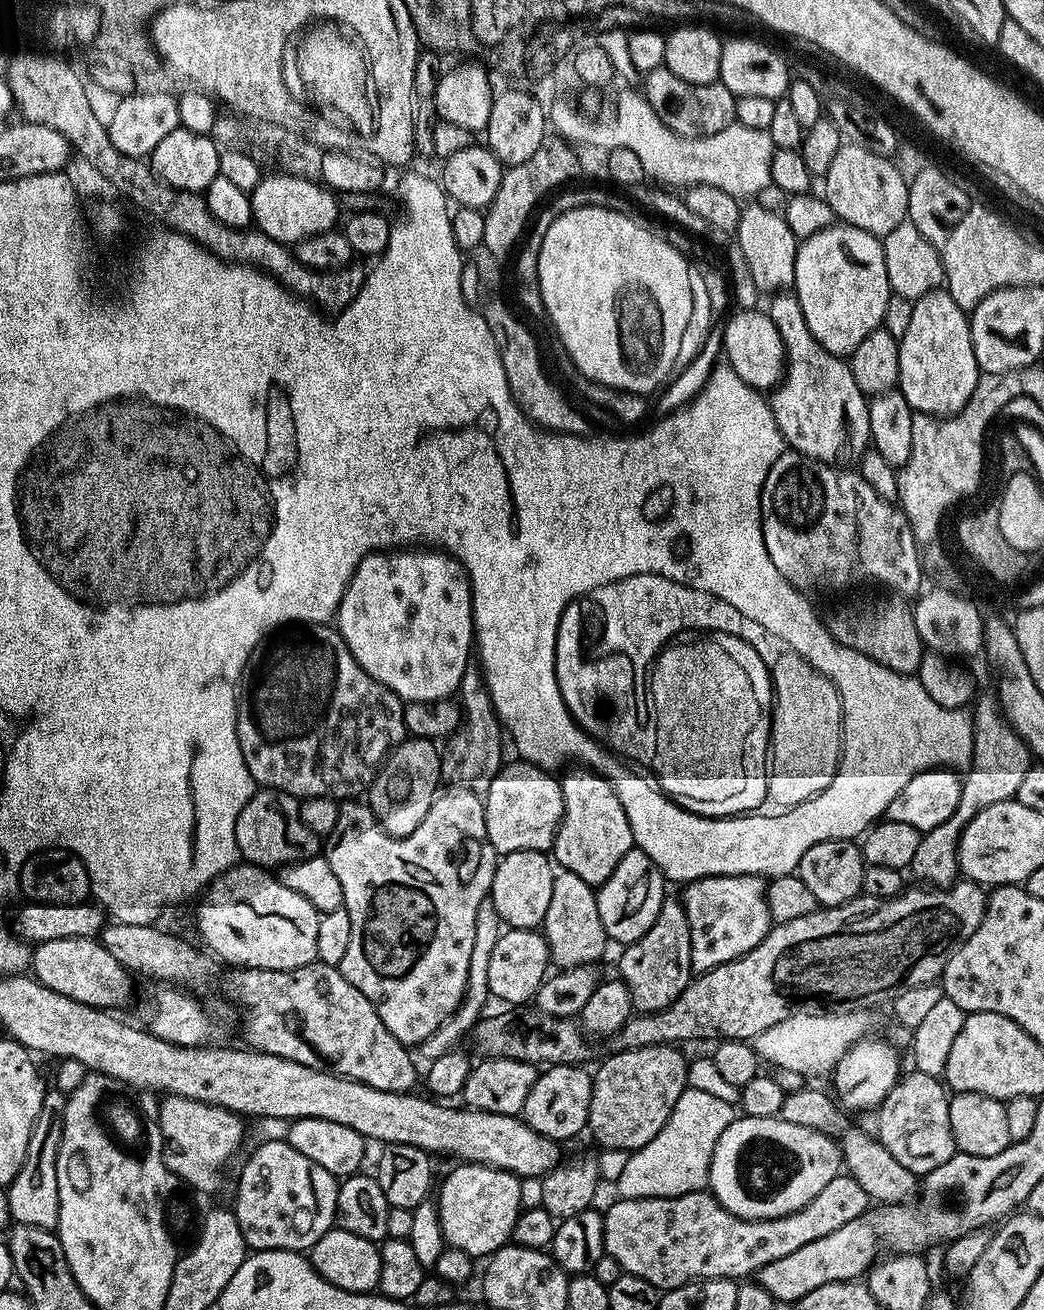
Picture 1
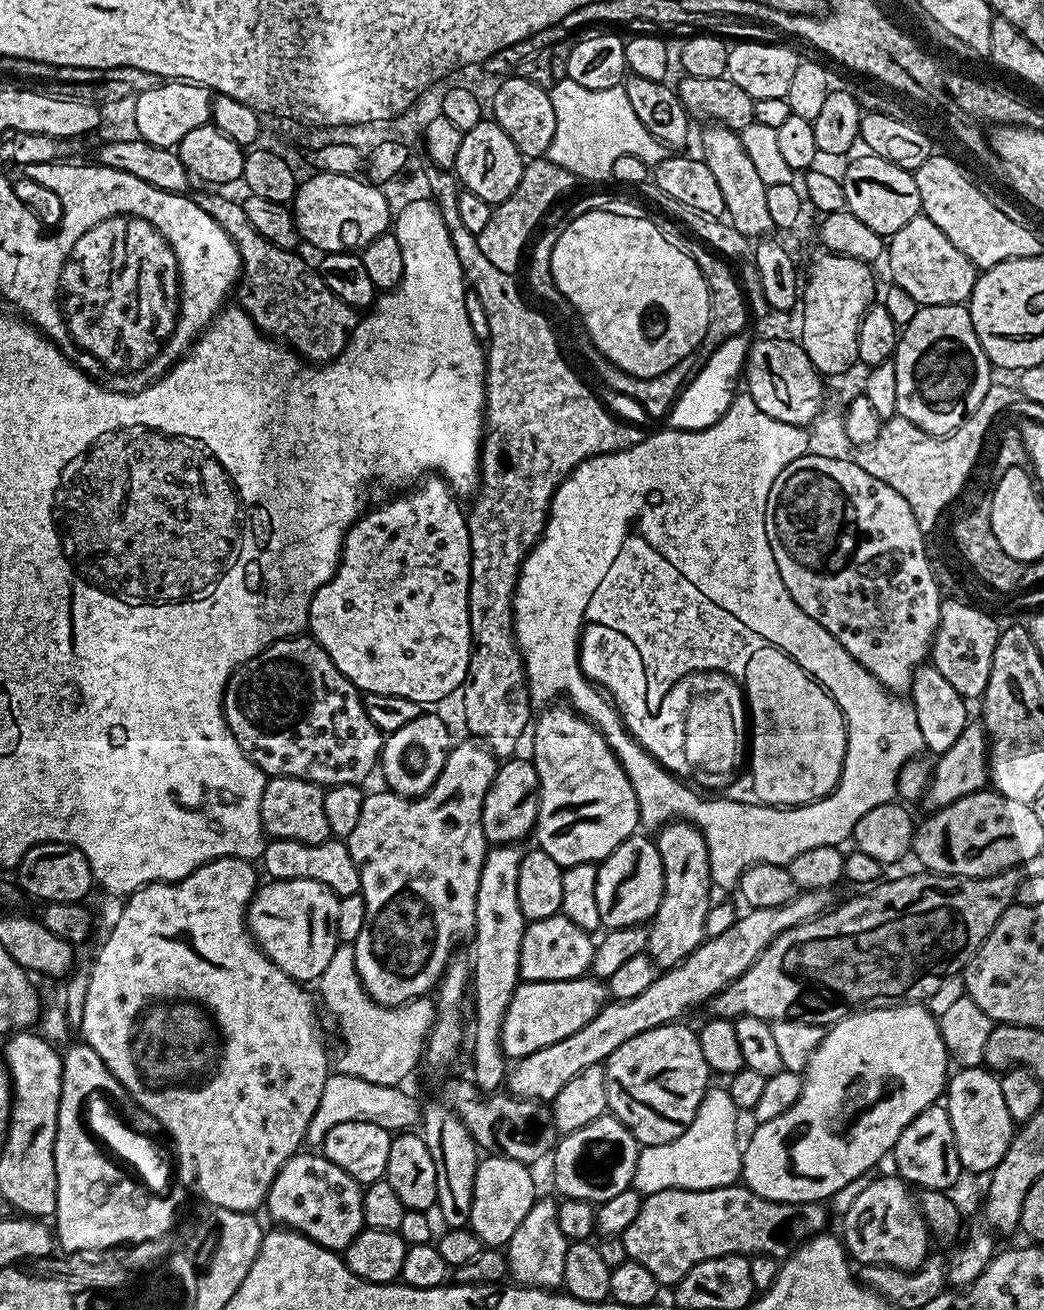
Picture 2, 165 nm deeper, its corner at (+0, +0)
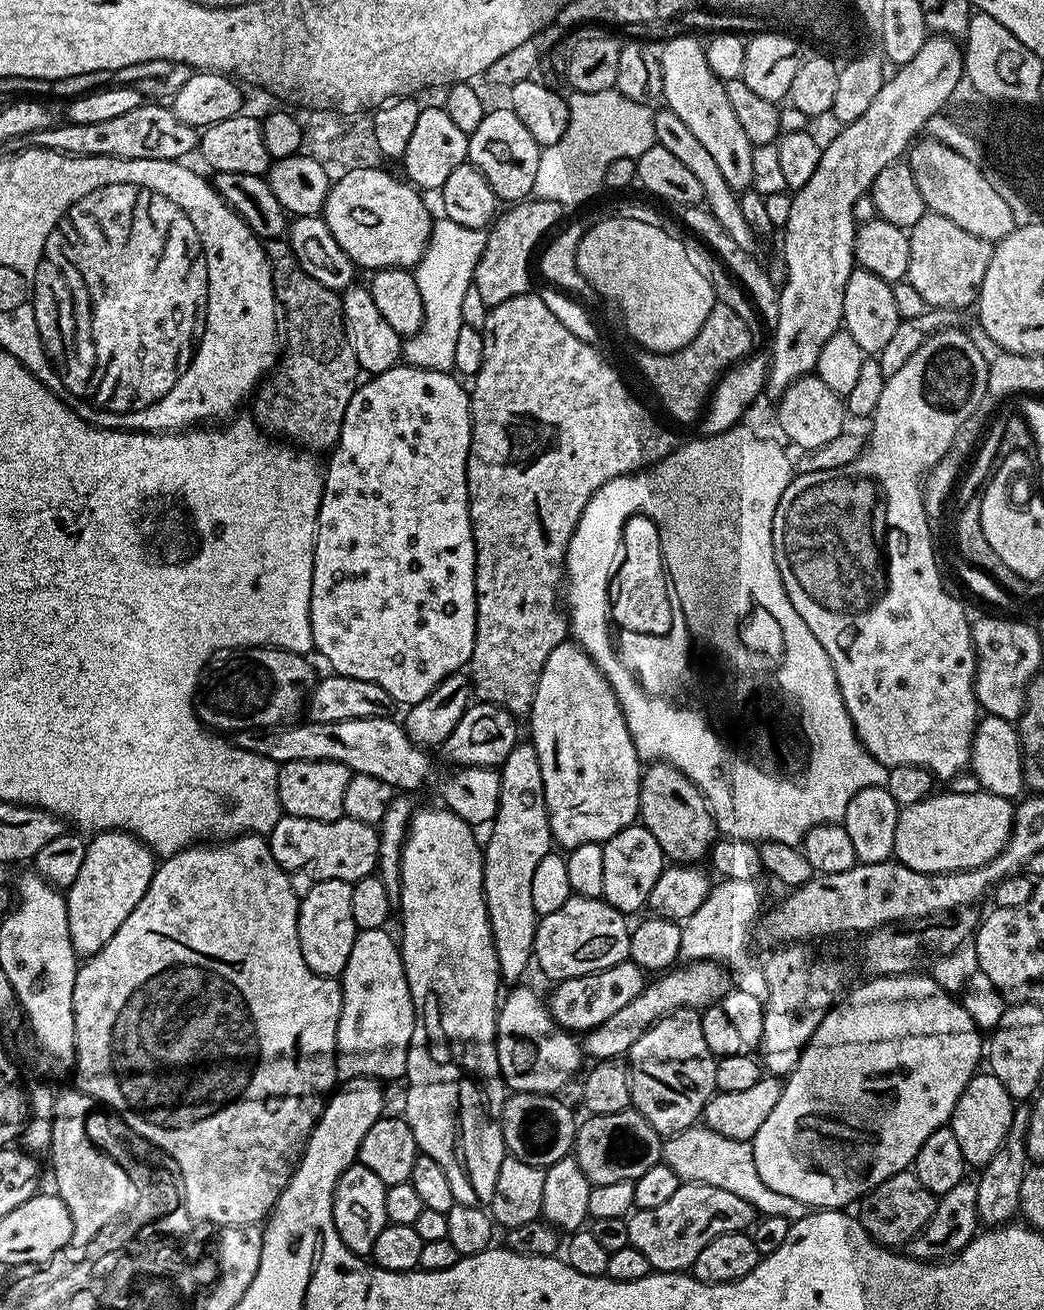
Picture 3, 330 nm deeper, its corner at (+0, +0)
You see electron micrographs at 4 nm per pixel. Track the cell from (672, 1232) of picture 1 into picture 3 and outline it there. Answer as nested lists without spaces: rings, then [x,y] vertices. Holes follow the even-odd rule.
[[[684,1182],[663,1206],[654,1206],[654,1210],[636,1208],[627,1217],[630,1245],[650,1258],[650,1266],[655,1271],[684,1272],[691,1269],[694,1258],[714,1238],[751,1229],[757,1216],[753,1205],[736,1194],[717,1186]]]

